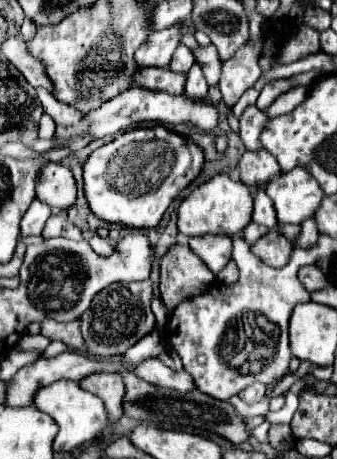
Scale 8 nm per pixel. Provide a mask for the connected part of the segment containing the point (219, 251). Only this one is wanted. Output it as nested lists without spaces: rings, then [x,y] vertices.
[[[226,235],[216,237],[190,237],[189,247],[206,265],[210,271],[218,273],[232,259],[232,239]]]

